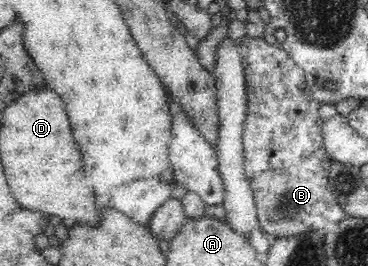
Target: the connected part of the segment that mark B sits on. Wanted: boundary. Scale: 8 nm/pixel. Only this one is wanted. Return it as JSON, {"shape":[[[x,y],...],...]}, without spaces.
{"shape":[[[247,34],[238,40],[239,53],[242,55],[243,68],[245,71],[246,78],[246,95],[247,95],[247,116],[244,120],[243,129],[243,157],[244,157],[244,168],[245,177],[250,183],[250,188],[254,193],[255,206],[257,209],[257,220],[259,228],[262,229],[269,238],[276,237],[291,237],[299,235],[308,231],[322,231],[326,234],[330,232],[338,223],[343,222],[347,215],[343,212],[340,204],[334,198],[332,191],[329,187],[329,176],[331,158],[328,156],[325,150],[323,142],[323,122],[320,117],[320,108],[322,103],[318,103],[312,95],[312,90],[307,84],[305,79],[305,71],[299,68],[295,60],[288,55],[285,50],[272,45],[272,43],[266,42],[264,37],[249,37]]]}

